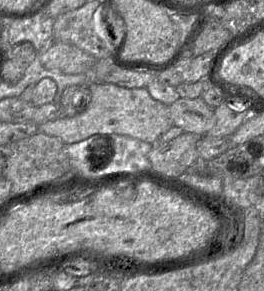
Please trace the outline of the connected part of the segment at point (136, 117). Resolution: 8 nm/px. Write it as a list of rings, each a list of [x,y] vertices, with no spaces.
[[[111,83],[90,84],[91,100],[87,107],[80,113],[72,116],[60,116],[38,125],[38,131],[59,138],[64,144],[77,143],[91,136],[103,136],[111,134],[128,135],[147,143],[156,143],[160,136],[174,126],[169,105],[157,101],[151,97],[146,87],[125,88]]]

